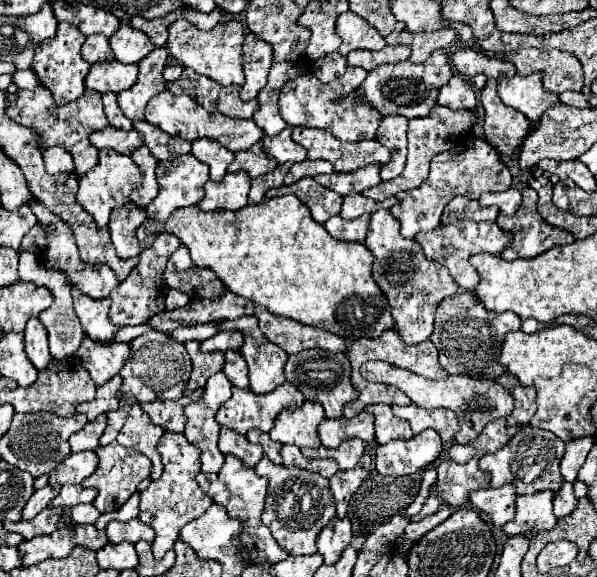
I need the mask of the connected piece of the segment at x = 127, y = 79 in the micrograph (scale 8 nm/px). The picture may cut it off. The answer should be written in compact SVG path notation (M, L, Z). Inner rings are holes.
M113 60L109 64L93 64L87 74L85 88L95 90L99 94L107 94L107 92L119 94L121 90L133 86L135 80L137 80L137 66L121 64Z

